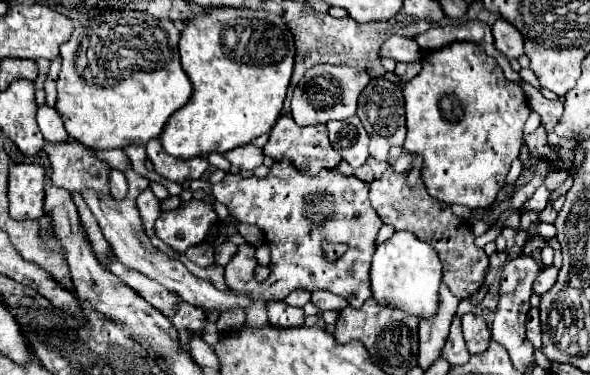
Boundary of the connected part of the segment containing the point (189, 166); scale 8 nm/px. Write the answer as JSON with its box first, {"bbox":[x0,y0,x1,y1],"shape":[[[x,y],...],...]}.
{"bbox":[146,138,205,182],"shape":[[[159,138],[147,143],[146,155],[152,162],[154,170],[173,182],[195,180],[195,178],[201,178],[201,174],[205,172],[205,158],[201,158],[201,160],[177,160],[175,156],[169,156],[161,148]]]}

